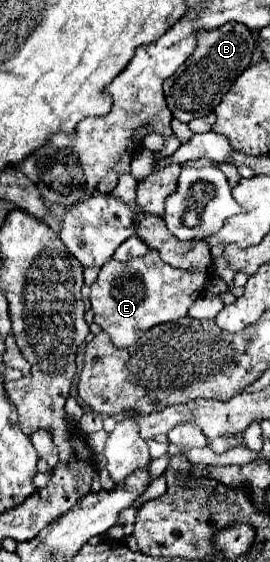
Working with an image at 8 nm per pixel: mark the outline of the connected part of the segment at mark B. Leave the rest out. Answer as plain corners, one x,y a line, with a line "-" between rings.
225,23
223,27
199,33
193,55
187,57
187,61
163,85
167,107
171,109
173,117
189,123
191,119
209,115
213,107
221,103
235,79
251,65
253,47
251,31
243,23

